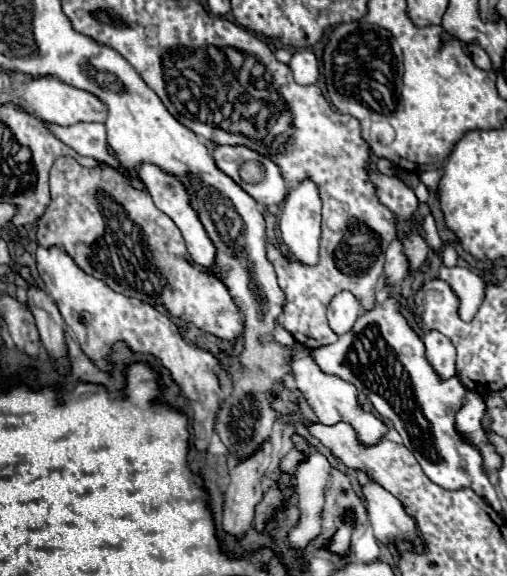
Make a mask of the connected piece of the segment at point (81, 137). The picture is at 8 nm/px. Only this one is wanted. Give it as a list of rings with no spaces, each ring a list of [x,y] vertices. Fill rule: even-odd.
[[[76,123],[76,125],[72,125],[72,127],[52,127],[52,125],[48,125],[48,127],[52,129],[52,133],[54,133],[60,141],[68,143],[76,153],[86,155],[86,157],[92,157],[92,159],[96,159],[98,163],[110,165],[110,167],[114,167],[114,169],[124,169],[124,167],[120,165],[120,161],[116,159],[116,155],[112,155],[110,147],[108,147],[106,129],[104,129],[102,123]]]

